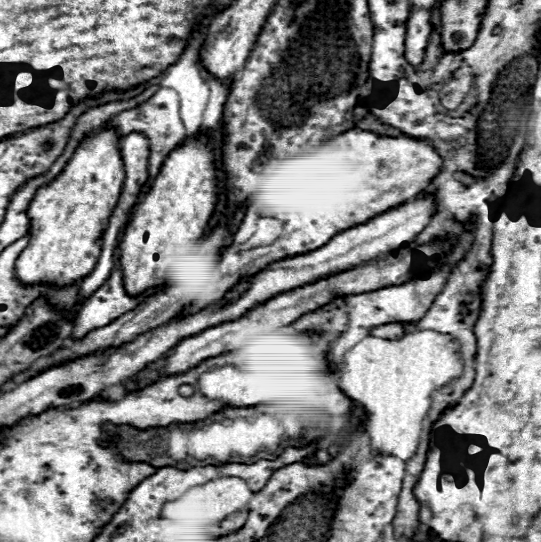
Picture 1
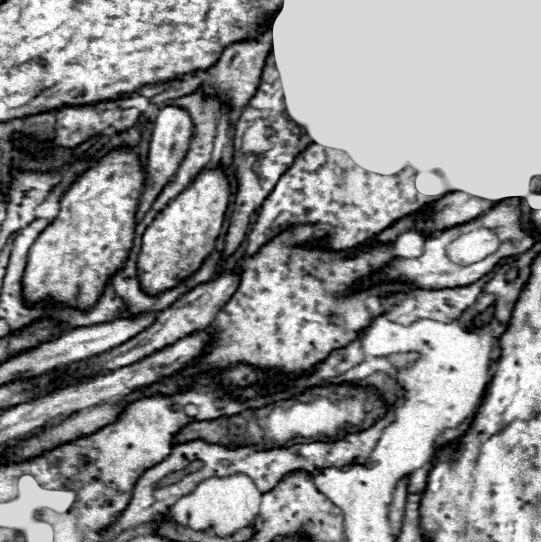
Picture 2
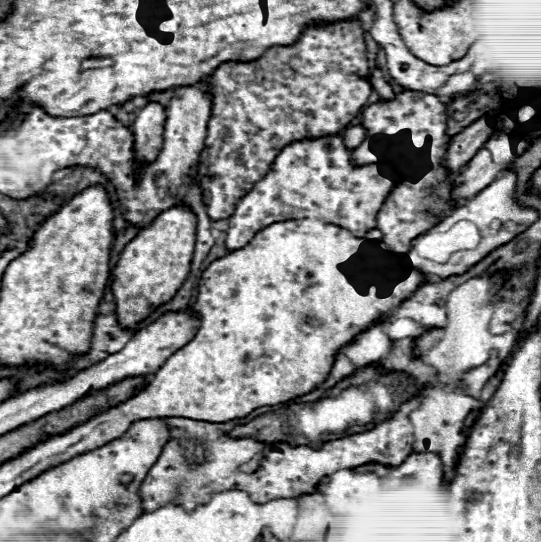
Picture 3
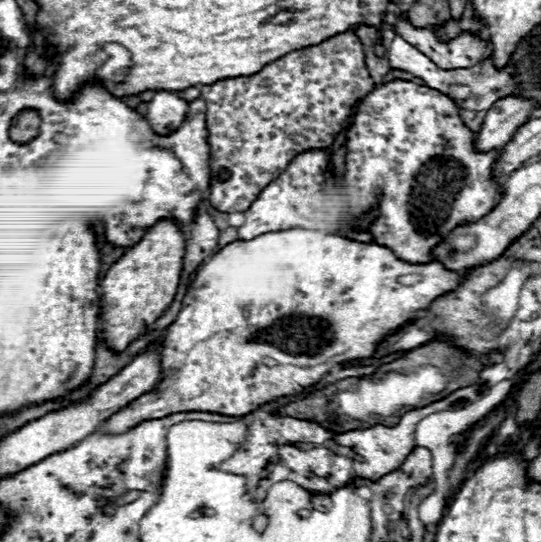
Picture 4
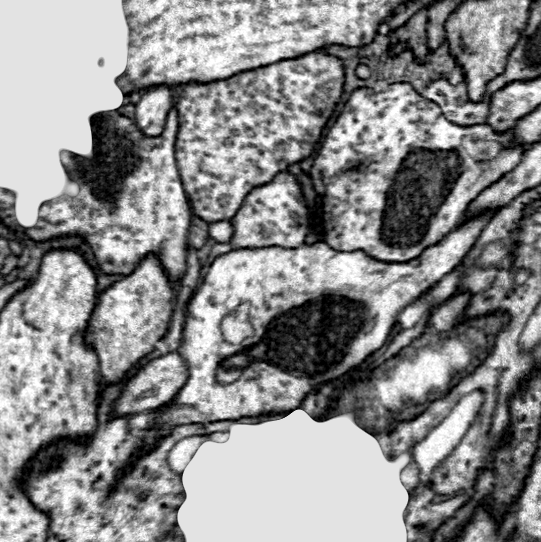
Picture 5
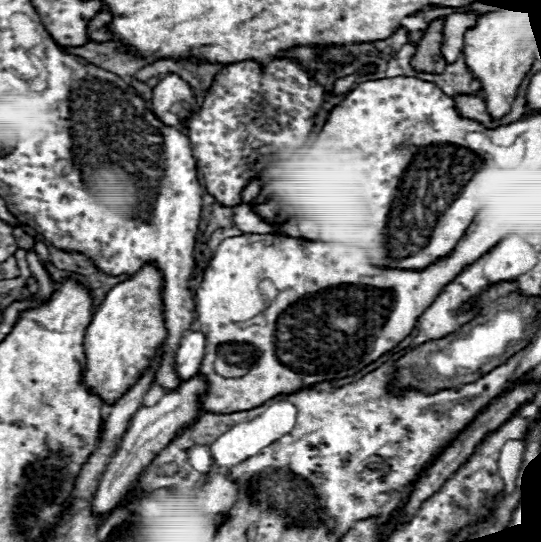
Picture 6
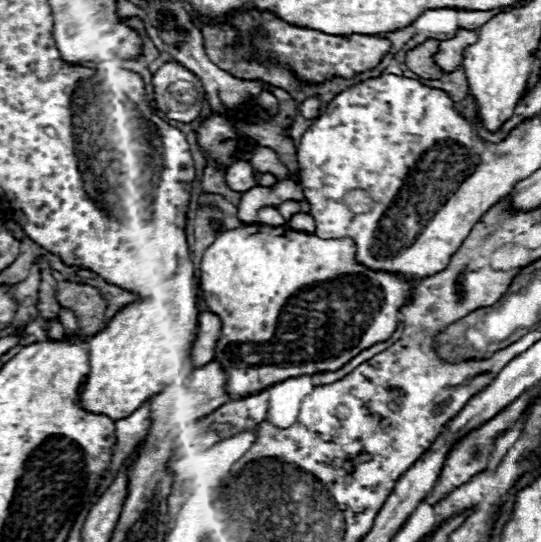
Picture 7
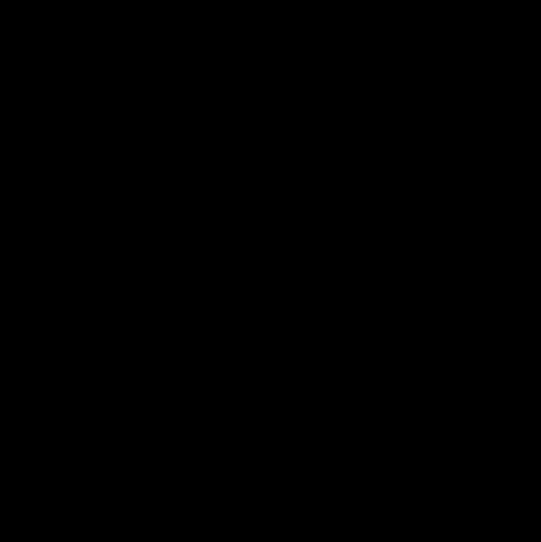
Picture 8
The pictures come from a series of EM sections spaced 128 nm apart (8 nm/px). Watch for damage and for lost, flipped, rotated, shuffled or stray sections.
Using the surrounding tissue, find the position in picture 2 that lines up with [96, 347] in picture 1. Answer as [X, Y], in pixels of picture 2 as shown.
[114, 331]

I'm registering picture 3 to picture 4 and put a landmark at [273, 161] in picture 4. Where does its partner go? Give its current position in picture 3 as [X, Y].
[261, 164]

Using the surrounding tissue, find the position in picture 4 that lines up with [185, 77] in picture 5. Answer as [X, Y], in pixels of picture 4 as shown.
[215, 71]

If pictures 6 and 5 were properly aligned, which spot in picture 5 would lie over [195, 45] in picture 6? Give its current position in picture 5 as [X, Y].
[179, 50]

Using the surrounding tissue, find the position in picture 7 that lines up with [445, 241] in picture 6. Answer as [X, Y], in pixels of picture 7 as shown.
[444, 237]

